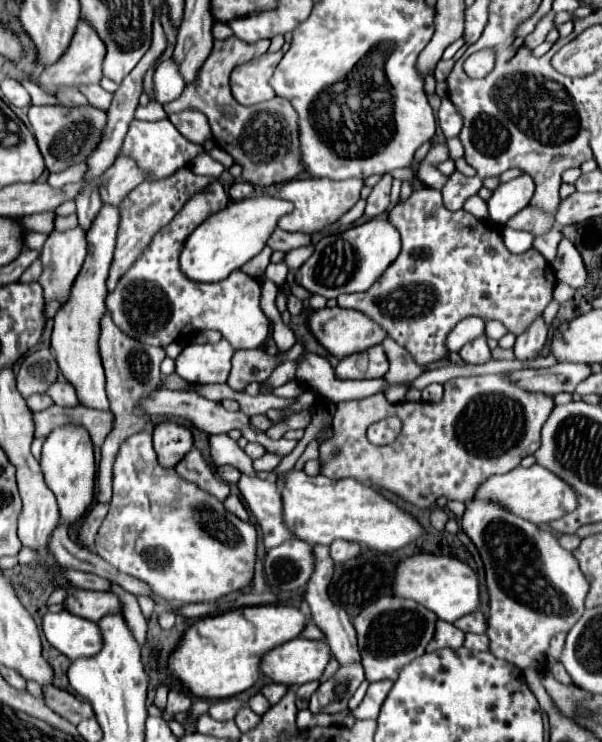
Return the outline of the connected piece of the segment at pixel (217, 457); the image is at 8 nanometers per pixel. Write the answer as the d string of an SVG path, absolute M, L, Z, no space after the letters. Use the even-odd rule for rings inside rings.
M211 435L209 441L211 441L211 459L217 467L233 465L245 475L257 475L251 457L245 455L245 451L237 445L237 441L229 439L227 435Z

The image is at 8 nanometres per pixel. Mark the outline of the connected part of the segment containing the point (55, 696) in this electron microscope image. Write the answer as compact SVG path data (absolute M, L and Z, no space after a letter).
M45 685L43 687L43 697L45 697L45 703L55 711L59 713L61 717L65 717L67 721L71 721L73 725L77 725L79 721L87 719L87 717L93 717L93 711L91 711L91 705L85 701L85 699L79 699L77 695L69 693L69 691L63 691L63 689L57 689L57 687L49 687Z

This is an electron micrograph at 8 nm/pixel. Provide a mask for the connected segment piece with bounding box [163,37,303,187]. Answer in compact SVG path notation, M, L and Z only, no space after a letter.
M237 37L215 39L213 51L201 65L197 79L189 83L189 87L185 87L185 91L177 99L163 105L167 115L183 109L199 109L201 113L205 113L217 147L227 151L235 159L235 163L243 167L245 181L249 181L251 185L263 185L263 187L291 181L303 171L299 163L297 115L291 103L275 97L255 107L243 107L231 95L231 85L229 85L231 71L239 63L247 63L251 57L263 55L267 49L269 49L269 41L265 39L257 43L247 43Z

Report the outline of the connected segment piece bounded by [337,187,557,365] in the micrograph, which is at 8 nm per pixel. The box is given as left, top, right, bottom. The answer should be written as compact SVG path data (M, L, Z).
M417 189L405 203L397 203L389 213L387 221L399 231L403 249L401 249L401 267L387 267L379 281L365 293L341 295L339 307L355 309L371 319L377 319L381 327L387 329L389 337L395 339L401 347L411 351L417 363L429 365L447 357L445 337L447 333L465 317L477 315L485 321L499 319L513 335L525 333L531 323L545 311L553 299L555 273L545 257L537 249L529 249L521 255L513 255L501 239L499 227L487 227L477 217L467 211L449 211L443 205L441 191L437 189Z

